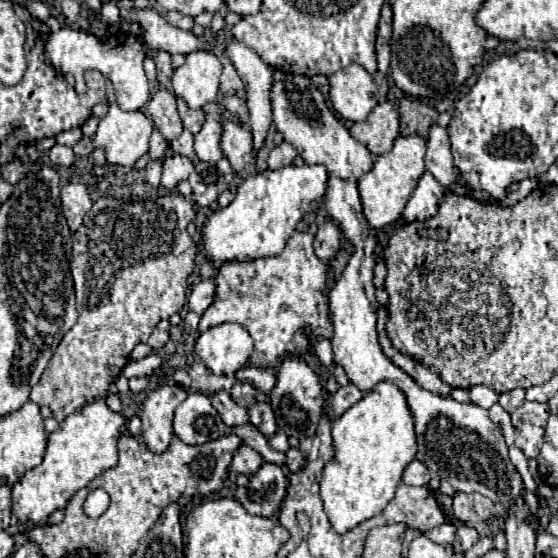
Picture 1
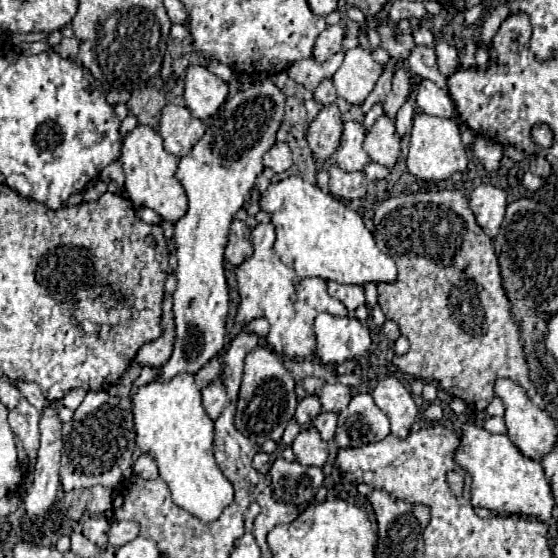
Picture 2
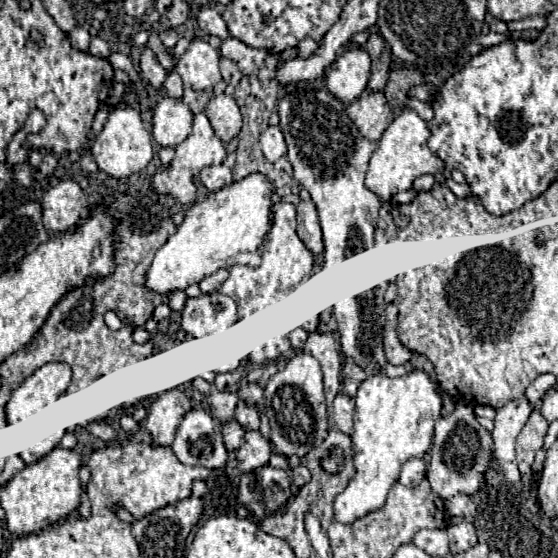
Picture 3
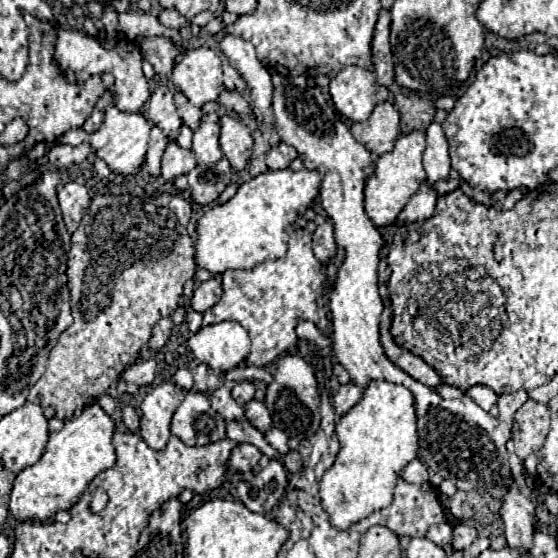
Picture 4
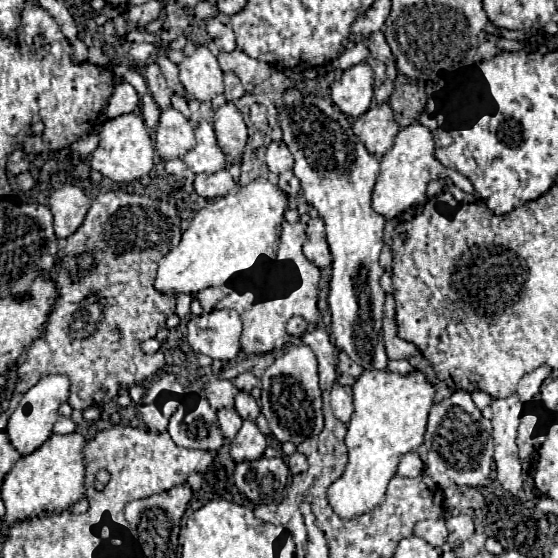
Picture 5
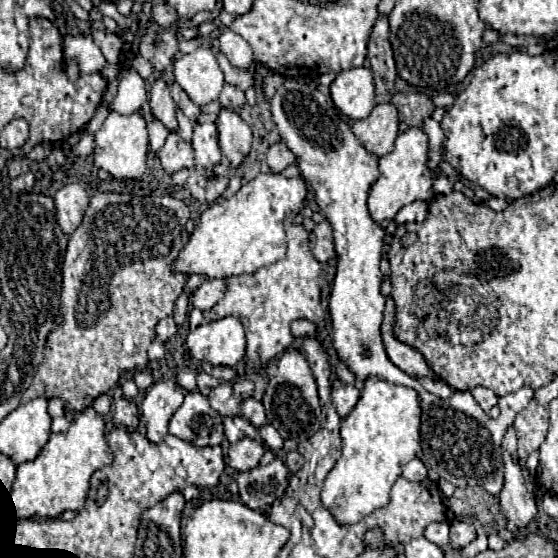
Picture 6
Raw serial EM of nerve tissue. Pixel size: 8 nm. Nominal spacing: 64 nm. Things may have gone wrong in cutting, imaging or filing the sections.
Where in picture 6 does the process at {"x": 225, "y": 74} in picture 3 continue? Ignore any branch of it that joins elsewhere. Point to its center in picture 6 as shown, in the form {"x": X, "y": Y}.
{"x": 232, "y": 98}

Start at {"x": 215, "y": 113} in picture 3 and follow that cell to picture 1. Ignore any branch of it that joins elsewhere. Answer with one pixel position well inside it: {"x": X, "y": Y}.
{"x": 237, "y": 145}

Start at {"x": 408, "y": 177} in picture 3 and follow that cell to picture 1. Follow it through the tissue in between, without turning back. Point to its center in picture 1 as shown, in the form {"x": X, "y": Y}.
{"x": 385, "y": 191}

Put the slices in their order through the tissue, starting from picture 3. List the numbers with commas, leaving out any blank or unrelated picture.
3, 5, 2, 6, 4, 1

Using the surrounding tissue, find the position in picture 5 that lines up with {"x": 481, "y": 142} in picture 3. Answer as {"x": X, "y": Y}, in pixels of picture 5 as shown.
{"x": 482, "y": 146}

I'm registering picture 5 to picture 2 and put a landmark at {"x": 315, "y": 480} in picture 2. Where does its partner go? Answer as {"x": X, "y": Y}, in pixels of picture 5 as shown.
{"x": 242, "y": 480}

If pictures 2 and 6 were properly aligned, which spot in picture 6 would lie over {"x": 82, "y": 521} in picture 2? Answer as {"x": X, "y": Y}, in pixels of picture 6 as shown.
{"x": 475, "y": 521}

